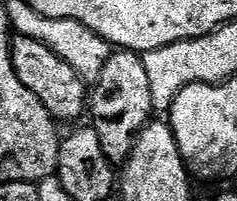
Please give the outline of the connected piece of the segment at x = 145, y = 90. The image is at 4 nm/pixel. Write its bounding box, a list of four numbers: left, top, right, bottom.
[90,50,154,166]

